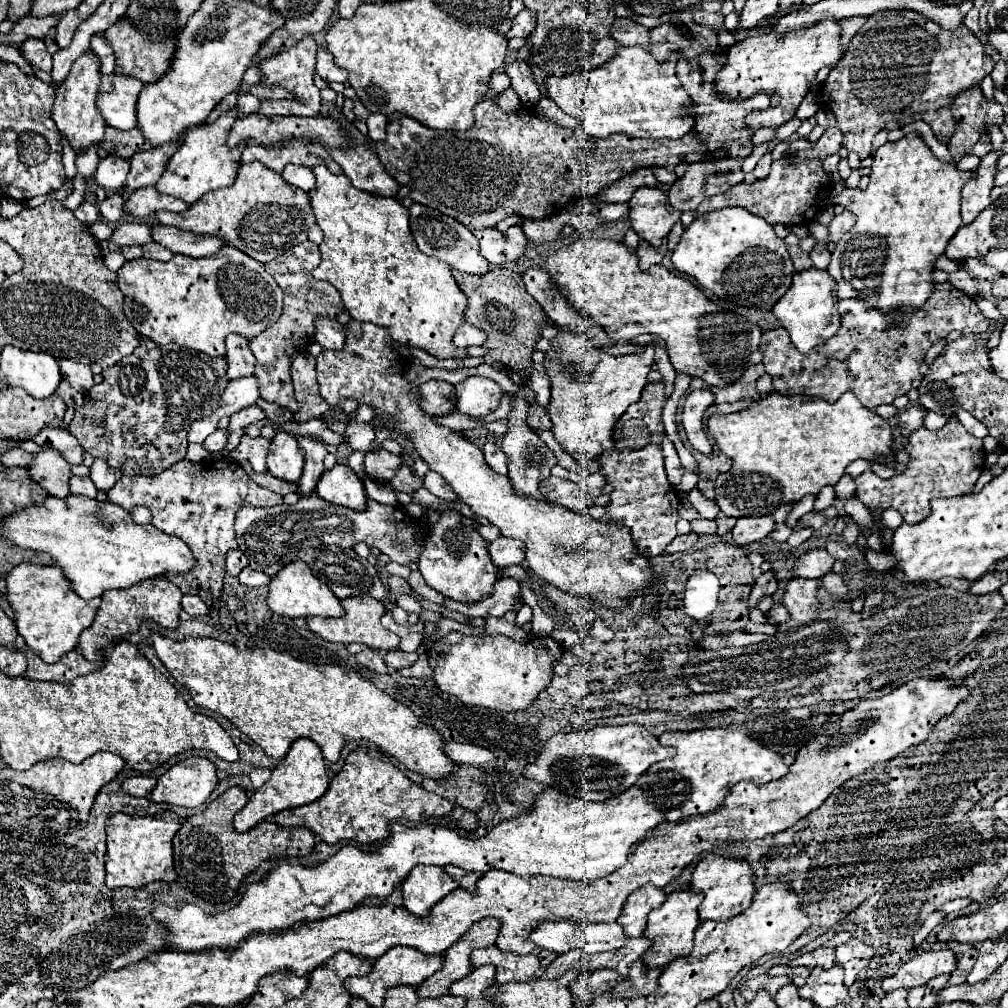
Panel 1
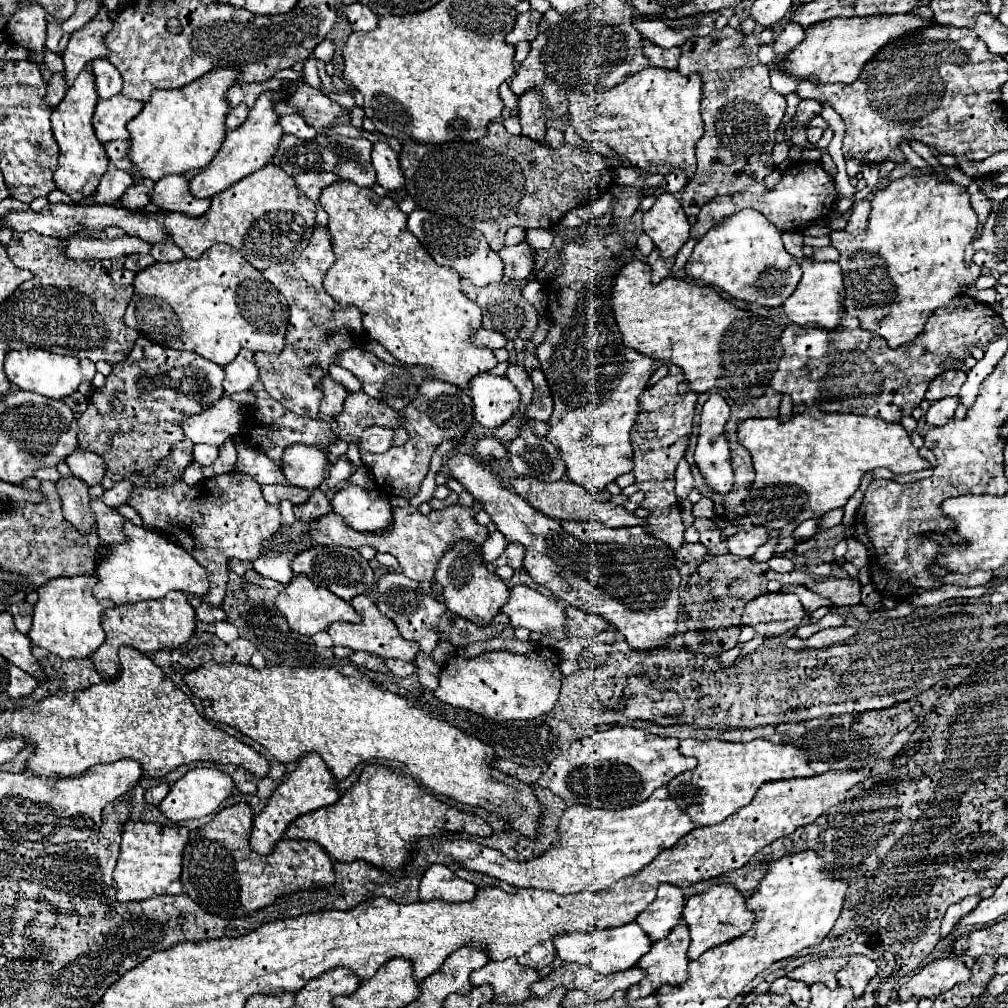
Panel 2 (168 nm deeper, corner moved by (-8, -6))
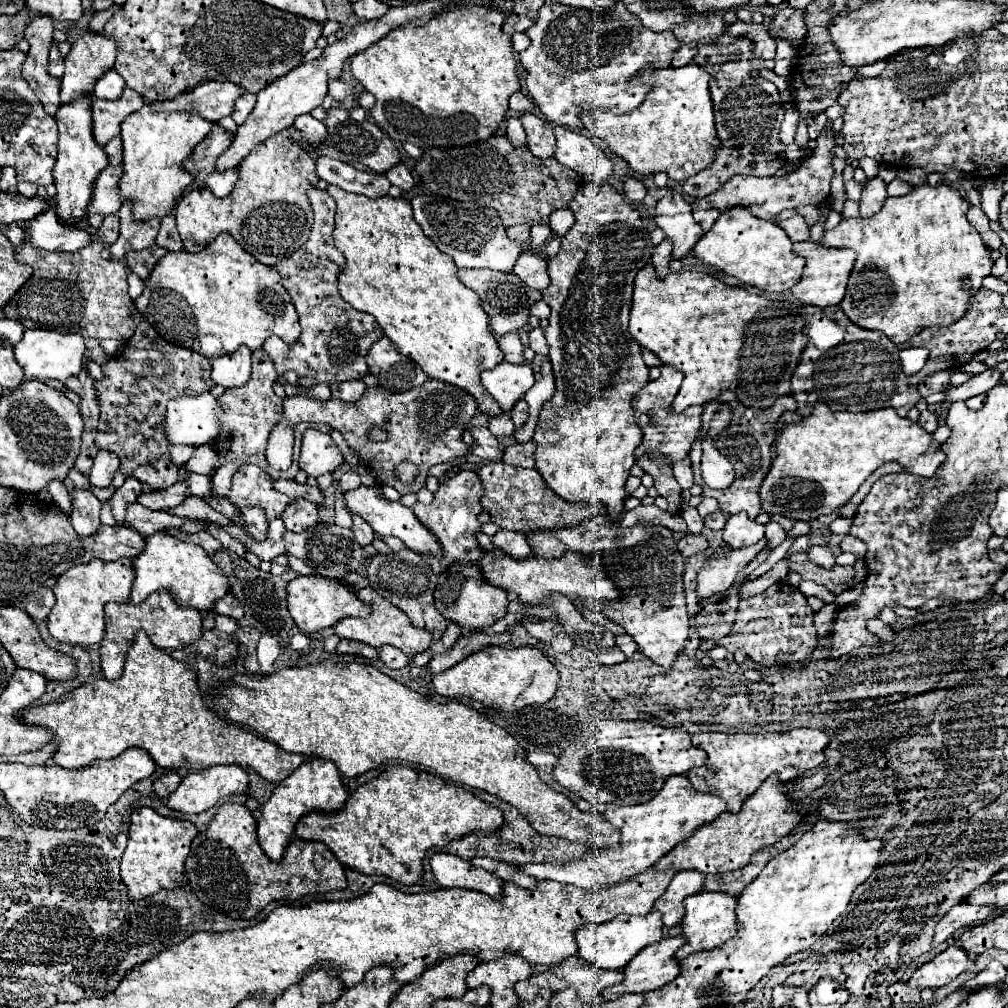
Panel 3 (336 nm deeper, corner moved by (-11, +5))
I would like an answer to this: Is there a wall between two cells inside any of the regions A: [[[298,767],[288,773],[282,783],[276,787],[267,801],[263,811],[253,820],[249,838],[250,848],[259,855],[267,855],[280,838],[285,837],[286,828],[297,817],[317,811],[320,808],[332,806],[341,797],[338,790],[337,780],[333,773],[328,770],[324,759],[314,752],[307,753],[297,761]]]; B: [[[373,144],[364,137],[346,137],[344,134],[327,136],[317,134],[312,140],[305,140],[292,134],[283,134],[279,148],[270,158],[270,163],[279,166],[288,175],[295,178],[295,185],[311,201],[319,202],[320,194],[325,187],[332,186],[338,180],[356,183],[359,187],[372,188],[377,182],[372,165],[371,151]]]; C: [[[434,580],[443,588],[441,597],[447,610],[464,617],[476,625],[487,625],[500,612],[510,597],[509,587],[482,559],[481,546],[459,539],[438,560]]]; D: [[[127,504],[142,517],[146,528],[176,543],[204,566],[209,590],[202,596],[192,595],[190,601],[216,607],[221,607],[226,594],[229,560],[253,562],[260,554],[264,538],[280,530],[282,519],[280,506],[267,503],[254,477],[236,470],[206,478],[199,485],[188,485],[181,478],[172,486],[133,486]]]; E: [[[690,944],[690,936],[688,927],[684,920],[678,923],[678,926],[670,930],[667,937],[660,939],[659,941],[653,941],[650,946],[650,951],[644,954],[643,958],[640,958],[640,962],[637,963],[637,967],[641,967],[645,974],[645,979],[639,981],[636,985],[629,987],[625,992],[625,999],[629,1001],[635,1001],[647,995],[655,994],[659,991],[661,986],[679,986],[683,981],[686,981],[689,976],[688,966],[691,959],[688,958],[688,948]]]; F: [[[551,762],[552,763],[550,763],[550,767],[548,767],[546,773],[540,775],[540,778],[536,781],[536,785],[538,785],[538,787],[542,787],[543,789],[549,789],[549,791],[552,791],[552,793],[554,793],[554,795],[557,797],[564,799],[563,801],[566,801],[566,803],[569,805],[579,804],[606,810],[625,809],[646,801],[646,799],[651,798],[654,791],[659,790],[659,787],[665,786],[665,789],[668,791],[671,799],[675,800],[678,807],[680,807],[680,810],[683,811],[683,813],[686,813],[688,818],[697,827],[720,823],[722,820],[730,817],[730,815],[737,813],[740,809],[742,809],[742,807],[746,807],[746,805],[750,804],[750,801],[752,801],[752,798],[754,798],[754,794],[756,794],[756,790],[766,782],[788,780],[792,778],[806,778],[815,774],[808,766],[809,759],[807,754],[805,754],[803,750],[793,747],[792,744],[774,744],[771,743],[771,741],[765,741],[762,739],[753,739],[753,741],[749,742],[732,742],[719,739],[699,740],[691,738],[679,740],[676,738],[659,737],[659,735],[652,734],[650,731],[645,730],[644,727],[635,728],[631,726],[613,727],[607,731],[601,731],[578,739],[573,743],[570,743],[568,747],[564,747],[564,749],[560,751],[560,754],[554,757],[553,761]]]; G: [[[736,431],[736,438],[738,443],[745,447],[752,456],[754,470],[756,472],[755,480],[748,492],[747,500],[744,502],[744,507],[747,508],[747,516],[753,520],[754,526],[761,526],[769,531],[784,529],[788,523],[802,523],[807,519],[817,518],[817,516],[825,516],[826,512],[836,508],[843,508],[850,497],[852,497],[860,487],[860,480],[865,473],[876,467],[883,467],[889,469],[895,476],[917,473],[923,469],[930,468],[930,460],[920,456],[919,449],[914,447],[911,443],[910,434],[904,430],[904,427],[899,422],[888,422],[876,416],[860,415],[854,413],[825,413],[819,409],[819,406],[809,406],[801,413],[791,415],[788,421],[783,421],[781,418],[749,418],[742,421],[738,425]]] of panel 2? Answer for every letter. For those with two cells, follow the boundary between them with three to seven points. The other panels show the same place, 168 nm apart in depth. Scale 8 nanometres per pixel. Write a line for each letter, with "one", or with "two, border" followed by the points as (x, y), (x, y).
A: one
B: two, border (294, 177), (300, 172), (305, 171), (329, 171), (339, 179)
C: one
D: one
E: one
F: two, border (679, 740), (678, 749), (684, 755), (691, 755), (696, 763), (664, 785)
G: one

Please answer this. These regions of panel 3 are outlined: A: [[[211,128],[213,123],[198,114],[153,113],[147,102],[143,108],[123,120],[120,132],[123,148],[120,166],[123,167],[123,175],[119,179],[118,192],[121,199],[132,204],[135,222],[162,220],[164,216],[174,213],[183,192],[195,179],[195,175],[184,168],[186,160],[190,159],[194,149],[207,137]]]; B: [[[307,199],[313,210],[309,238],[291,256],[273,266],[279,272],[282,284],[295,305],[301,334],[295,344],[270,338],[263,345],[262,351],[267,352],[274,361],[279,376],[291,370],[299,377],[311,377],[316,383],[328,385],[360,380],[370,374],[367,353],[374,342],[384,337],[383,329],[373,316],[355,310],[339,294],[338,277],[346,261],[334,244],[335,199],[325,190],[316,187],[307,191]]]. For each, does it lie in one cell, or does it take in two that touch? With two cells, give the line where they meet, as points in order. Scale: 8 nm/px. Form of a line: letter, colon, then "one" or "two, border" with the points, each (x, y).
A: one
B: one

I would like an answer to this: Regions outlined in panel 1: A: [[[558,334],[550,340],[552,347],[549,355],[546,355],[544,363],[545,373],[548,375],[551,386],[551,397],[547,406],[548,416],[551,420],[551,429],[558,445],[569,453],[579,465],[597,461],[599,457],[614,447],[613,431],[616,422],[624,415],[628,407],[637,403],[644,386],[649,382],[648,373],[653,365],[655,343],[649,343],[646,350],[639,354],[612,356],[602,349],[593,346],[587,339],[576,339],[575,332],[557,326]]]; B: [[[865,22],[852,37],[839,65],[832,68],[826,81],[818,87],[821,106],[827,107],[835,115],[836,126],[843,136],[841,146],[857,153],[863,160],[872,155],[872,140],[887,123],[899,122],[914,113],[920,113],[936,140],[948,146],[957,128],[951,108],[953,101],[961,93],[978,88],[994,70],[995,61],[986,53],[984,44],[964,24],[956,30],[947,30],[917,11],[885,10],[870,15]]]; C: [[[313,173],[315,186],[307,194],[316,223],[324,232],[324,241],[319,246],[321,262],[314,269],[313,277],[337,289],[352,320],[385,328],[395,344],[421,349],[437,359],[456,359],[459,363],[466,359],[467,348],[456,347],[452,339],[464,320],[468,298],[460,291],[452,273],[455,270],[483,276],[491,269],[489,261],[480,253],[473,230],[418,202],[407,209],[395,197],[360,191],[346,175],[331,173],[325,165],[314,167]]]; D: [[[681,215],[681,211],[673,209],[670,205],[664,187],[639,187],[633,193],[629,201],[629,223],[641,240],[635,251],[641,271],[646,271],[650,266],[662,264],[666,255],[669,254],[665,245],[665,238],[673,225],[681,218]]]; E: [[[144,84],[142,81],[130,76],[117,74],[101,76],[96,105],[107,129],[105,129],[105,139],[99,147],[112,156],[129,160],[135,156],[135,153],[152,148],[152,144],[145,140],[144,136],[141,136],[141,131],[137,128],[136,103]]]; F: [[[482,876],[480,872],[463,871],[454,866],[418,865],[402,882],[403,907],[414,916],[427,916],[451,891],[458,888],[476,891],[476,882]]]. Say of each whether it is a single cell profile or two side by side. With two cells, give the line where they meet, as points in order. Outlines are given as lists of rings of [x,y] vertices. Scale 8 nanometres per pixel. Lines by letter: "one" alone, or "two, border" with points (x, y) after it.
A: one
B: one
C: two, border (408, 209), (408, 223), (415, 245), (422, 252), (443, 260), (452, 270)
D: two, border (641, 240), (646, 240), (654, 247), (664, 243)
E: two, border (107, 127), (111, 126), (119, 130), (136, 128)
F: two, border (442, 868), (457, 882), (459, 887)

